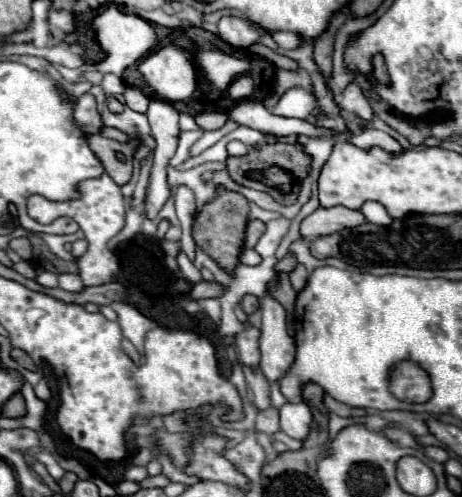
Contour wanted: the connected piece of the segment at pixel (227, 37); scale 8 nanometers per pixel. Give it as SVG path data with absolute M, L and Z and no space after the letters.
M225 16L219 20L217 28L219 28L219 36L235 48L249 48L251 44L259 42L259 32L247 20L241 20L235 16Z

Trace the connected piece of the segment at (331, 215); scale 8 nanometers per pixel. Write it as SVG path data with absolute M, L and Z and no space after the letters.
M317 208L311 216L307 216L301 222L301 236L305 240L315 240L319 236L329 236L335 234L343 228L353 228L363 224L365 218L359 210L349 210L349 208Z

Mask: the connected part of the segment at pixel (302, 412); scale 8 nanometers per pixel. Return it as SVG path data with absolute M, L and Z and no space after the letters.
M287 402L279 408L279 424L287 436L305 440L307 428L311 424L311 410L303 402L297 402L297 404Z

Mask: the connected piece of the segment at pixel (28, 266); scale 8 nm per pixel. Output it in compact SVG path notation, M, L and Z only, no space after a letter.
M21 260L21 262L15 262L13 264L13 268L21 274L21 276L25 276L25 278L35 278L37 276L37 270L35 270L35 266L31 264L31 262L27 262L27 260Z

